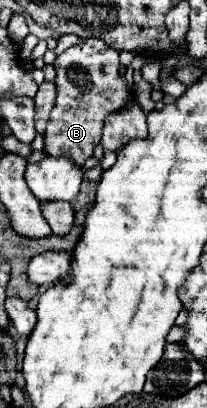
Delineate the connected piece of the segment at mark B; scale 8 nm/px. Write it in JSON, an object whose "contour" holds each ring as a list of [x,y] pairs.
{"contour":[[[88,37],[80,45],[60,53],[54,61],[54,69],[58,97],[44,133],[46,153],[54,157],[64,155],[78,165],[84,165],[84,161],[92,157],[94,147],[100,143],[102,125],[108,111],[118,111],[124,107],[124,103],[128,103],[130,89],[118,73],[118,51],[96,37]]]}

